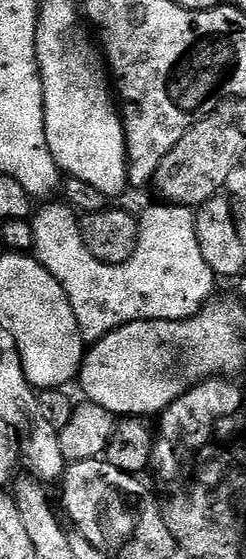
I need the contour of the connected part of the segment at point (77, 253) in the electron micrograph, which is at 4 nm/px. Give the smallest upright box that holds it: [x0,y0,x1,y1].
[30,202,217,342]

